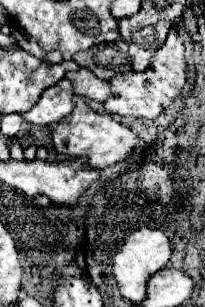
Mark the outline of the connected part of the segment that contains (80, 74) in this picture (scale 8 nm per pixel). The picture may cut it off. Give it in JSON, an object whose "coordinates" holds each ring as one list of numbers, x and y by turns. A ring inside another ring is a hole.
{"coordinates":[[80,68,76,72,66,72,66,76,72,80,72,86,74,86,74,92,78,96,84,96,84,98,94,98,94,100,108,100,108,96,112,94,110,92,110,82,98,78,96,74,92,74,92,70,86,70,86,68]]}

